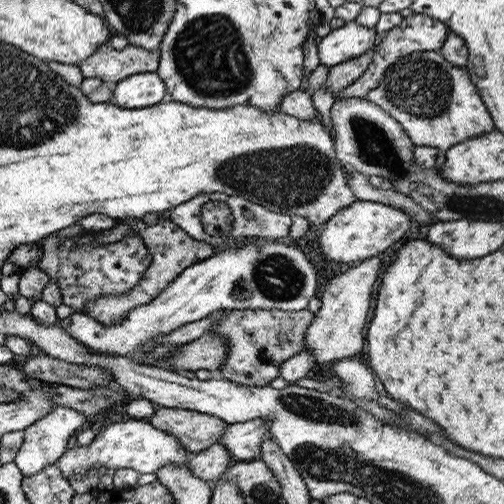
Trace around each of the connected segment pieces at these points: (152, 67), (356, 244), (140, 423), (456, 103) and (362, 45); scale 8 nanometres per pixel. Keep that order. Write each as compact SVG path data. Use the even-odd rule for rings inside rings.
M111 44L100 45L92 55L88 56L86 60L82 60L78 63L78 68L82 73L83 78L97 78L106 81L109 84L114 85L120 80L128 78L138 73L143 72L156 72L159 67L160 52L154 50L154 52L148 52L144 48L136 47L128 44L124 49L116 50Z
M356 200L325 223L324 232L319 237L320 254L324 255L328 262L340 262L348 267L356 266L390 248L411 230L413 223L413 216L404 209L368 200Z
M129 419L127 421L110 421L104 429L97 431L94 439L87 445L76 445L58 459L58 468L66 480L72 476L95 477L96 469L100 465L108 470L131 468L140 474L158 472L160 467L168 463L188 466L190 459L188 450L182 448L182 444L172 436L158 428L154 428L148 420Z
M439 51L413 52L398 58L396 62L392 63L392 66L386 69L382 82L370 90L365 99L378 104L392 118L395 118L406 130L406 134L416 147L436 147L445 152L458 144L458 141L468 140L470 137L476 137L496 129L490 112L480 98L480 90L472 82L468 70L465 67L450 64Z
M355 21L332 29L317 44L320 64L333 67L366 54L380 34L375 28L364 27Z

